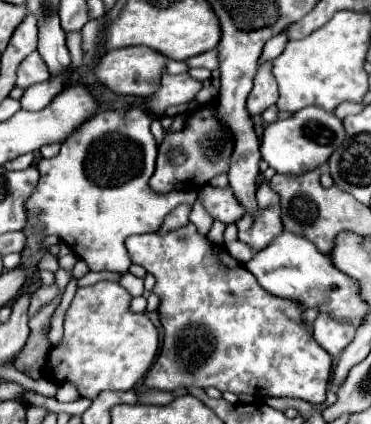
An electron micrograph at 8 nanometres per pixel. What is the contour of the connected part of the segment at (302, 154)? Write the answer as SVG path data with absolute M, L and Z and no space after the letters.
M304 107L302 111L294 113L284 121L276 121L264 129L260 141L262 159L282 175L302 175L312 169L322 167L332 151L340 147L344 141L344 125L334 115L334 111L324 111L322 107Z

